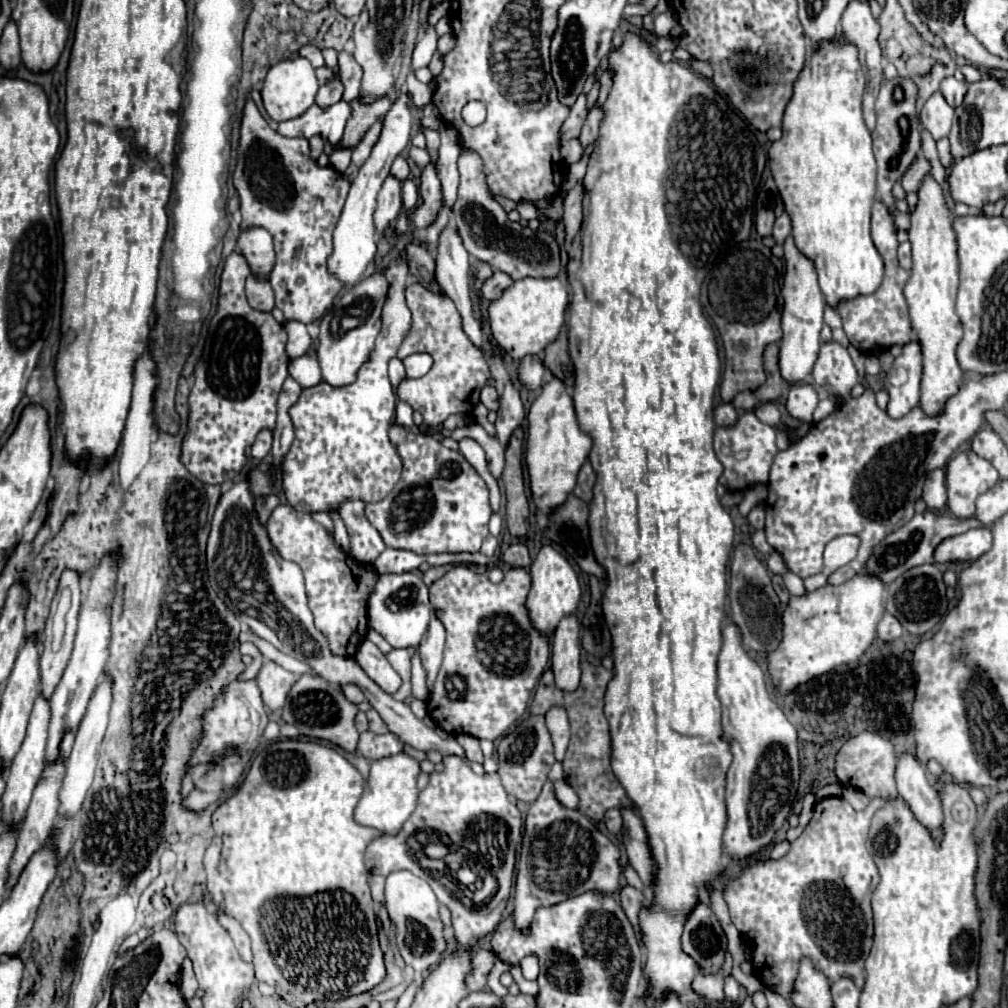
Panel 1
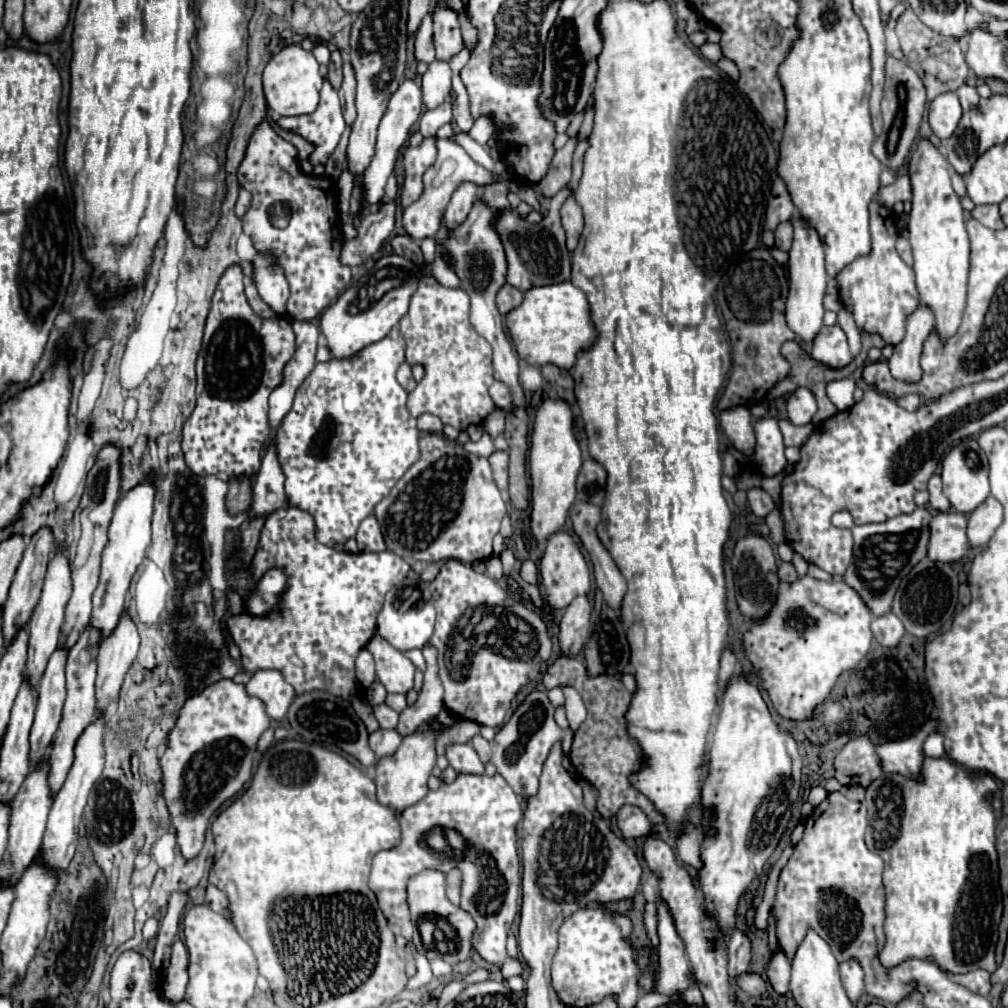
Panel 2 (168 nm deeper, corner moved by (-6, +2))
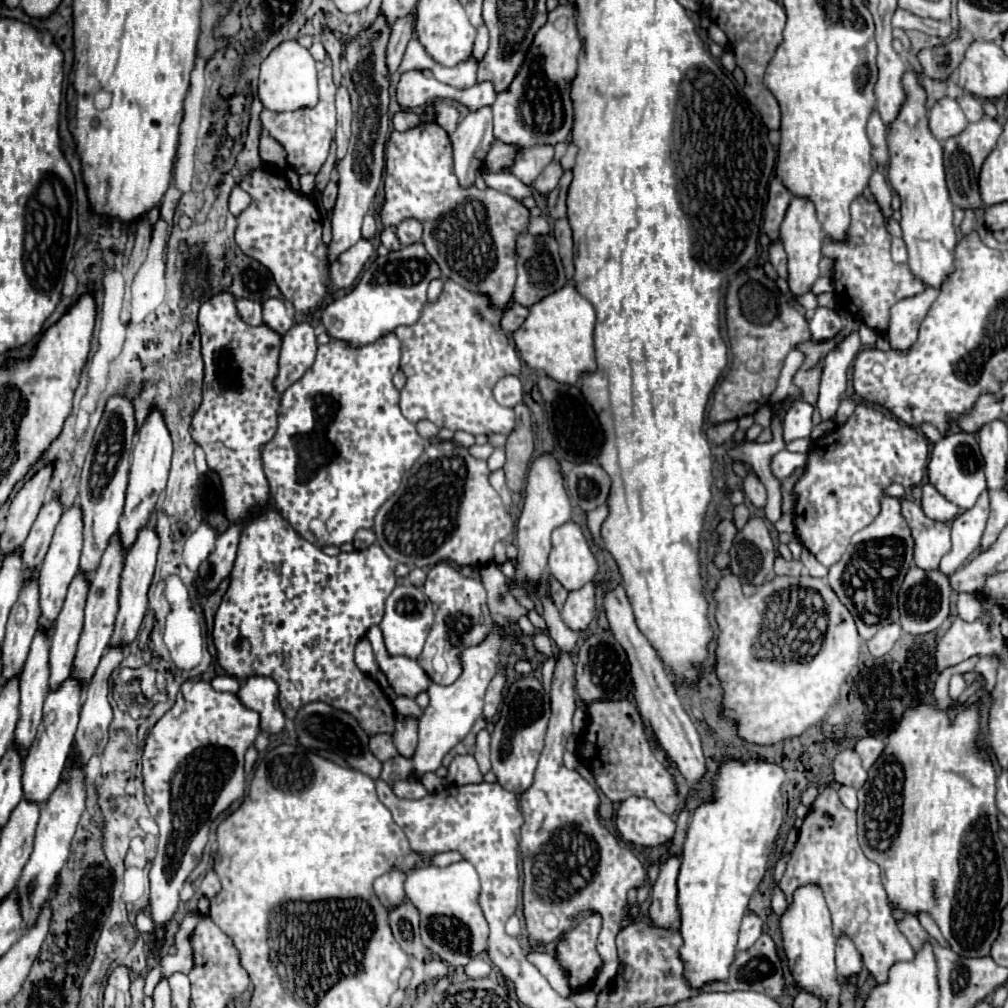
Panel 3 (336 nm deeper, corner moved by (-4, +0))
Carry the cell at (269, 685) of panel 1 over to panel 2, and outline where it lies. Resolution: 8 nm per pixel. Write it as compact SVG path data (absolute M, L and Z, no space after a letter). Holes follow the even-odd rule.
M264 669L256 671L252 679L246 683L246 691L252 697L258 697L266 705L266 713L274 721L282 721L292 699L294 699L294 687L284 681L282 673L276 669Z

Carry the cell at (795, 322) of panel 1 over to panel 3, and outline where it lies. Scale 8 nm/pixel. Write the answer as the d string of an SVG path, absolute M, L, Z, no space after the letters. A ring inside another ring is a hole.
M792 197L784 221L780 225L780 241L788 253L788 283L792 293L802 295L810 291L812 283L818 279L818 261L822 254L824 233L814 211L814 203L808 197Z

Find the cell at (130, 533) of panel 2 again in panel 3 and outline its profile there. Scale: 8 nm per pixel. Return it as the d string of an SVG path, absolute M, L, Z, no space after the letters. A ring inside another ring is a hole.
M150 407L140 431L138 431L138 441L132 451L132 467L130 467L130 481L128 481L128 491L126 491L126 505L124 513L120 517L120 535L122 543L130 547L134 543L134 537L138 535L138 529L146 525L152 517L152 511L156 507L156 501L160 493L166 489L166 479L170 471L170 459L172 459L172 437L166 427L164 415L160 409Z

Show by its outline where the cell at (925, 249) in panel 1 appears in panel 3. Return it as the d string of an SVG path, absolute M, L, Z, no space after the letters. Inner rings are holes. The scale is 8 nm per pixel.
M908 69L902 77L906 99L900 107L894 123L888 125L888 181L900 197L902 213L902 237L908 247L908 267L916 277L926 281L928 287L940 287L948 273L954 271L954 249L956 249L956 227L952 225L952 211L946 175L942 165L942 145L928 129L928 107L926 91L920 85L918 73Z

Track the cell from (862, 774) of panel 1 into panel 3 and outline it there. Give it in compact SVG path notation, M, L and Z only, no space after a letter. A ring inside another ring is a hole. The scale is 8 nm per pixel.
M844 749L834 759L834 777L840 785L850 785L854 789L860 789L866 781L866 769L862 769L860 757L854 753L854 749Z

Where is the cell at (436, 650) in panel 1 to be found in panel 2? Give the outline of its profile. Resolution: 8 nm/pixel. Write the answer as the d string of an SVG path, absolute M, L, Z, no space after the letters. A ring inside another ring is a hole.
M428 643L422 647L422 653L426 659L424 685L422 685L418 701L412 707L408 707L408 711L404 711L404 715L400 715L400 723L396 727L396 731L400 731L400 735L414 733L418 729L418 725L436 717L440 713L440 709L444 707L444 701L442 701L444 687L438 677L438 651L434 645Z

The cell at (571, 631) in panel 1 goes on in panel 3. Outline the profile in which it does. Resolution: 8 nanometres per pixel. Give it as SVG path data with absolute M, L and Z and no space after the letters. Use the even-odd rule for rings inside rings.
M590 581L584 587L568 593L568 599L566 599L560 615L570 629L588 629L590 621L594 619L598 585L600 583Z

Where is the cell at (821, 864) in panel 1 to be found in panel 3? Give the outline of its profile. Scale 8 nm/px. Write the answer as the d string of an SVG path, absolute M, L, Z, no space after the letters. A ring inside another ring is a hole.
M830 785L824 787L824 791L812 803L810 813L800 827L798 841L786 865L784 877L780 879L780 887L788 901L790 893L794 893L798 885L806 883L818 883L822 887L826 905L832 913L834 935L844 933L854 941L866 963L866 969L876 977L878 983L886 981L886 973L894 961L910 961L910 957L914 957L914 949L894 925L880 869L874 861L864 857L858 845L856 813L840 803L836 787Z

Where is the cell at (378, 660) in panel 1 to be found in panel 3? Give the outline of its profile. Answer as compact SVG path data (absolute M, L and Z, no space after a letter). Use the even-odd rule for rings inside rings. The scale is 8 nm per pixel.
M374 625L368 631L366 637L372 643L376 661L380 665L380 669L386 673L388 683L394 689L396 695L404 695L404 697L414 699L418 693L422 693L422 691L428 689L428 685L432 681L426 675L426 671L416 663L416 659L410 659L410 657L390 657L386 653L380 627Z

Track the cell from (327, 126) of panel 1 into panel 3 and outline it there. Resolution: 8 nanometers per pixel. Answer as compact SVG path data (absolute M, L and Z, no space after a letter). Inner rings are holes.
M324 67L318 73L318 85L320 85L320 101L314 107L296 109L290 113L276 113L270 109L262 109L260 113L260 125L272 139L276 139L286 153L286 161L294 167L298 175L304 173L318 173L318 169L324 165L330 149L330 141L334 139L336 129L336 107L334 107L334 95L336 85L332 83L332 69Z

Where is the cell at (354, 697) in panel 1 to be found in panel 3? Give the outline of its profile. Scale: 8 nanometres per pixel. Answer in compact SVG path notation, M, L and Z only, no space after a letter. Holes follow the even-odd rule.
M366 637L362 641L358 641L358 645L356 645L356 665L370 677L376 677L376 673L378 673L378 663L376 663L374 651L370 647L370 641Z

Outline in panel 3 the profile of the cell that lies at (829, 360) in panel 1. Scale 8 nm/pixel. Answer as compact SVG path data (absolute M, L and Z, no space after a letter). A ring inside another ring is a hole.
M816 307L808 323L810 323L810 333L814 341L832 339L842 329L842 319L834 309L828 309L828 307Z

